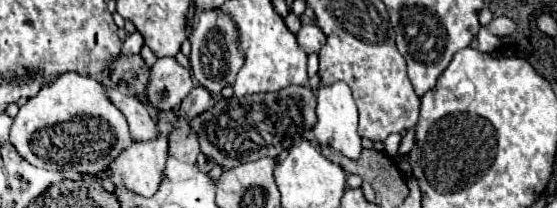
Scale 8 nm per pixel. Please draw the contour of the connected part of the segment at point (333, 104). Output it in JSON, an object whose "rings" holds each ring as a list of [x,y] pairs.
{"rings":[[[338,81],[330,87],[322,87],[318,93],[316,115],[318,115],[316,127],[312,131],[306,131],[302,135],[302,140],[310,141],[316,147],[332,147],[334,151],[346,155],[348,159],[358,159],[362,153],[362,141],[358,135],[358,109],[352,99],[350,87],[342,81]]]}

